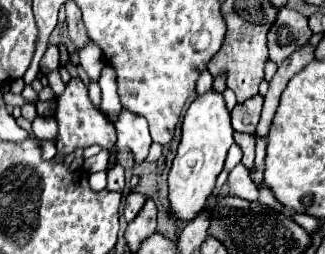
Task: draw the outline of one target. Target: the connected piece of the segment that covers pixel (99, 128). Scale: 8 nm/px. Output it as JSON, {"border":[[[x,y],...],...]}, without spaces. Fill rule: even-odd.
{"border":[[[74,76],[70,78],[70,82],[66,84],[64,92],[56,98],[56,114],[54,114],[56,122],[58,122],[58,136],[56,136],[56,150],[60,156],[68,156],[72,154],[76,148],[88,148],[92,144],[98,144],[102,148],[112,148],[114,140],[116,140],[116,132],[114,132],[114,124],[94,108],[94,104],[88,98],[88,88],[84,86],[84,82]]]}

